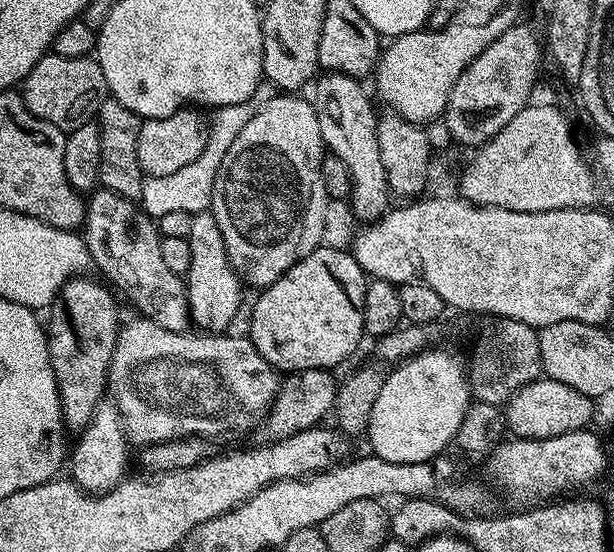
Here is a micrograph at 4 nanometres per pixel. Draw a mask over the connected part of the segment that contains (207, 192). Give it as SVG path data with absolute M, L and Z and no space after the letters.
M263 84L256 90L254 98L245 100L241 104L229 104L228 106L218 107L212 113L215 115L209 118L205 148L201 152L201 156L197 156L197 160L193 160L193 164L185 164L185 168L181 168L169 176L144 177L141 196L138 199L143 213L151 215L156 220L161 216L165 216L165 212L204 213L211 204L214 177L217 176L221 160L224 159L225 154L232 147L233 140L237 140L237 135L245 129L245 124L249 124L249 120L253 120L255 113L268 100L275 97L276 93L276 87L270 84Z

